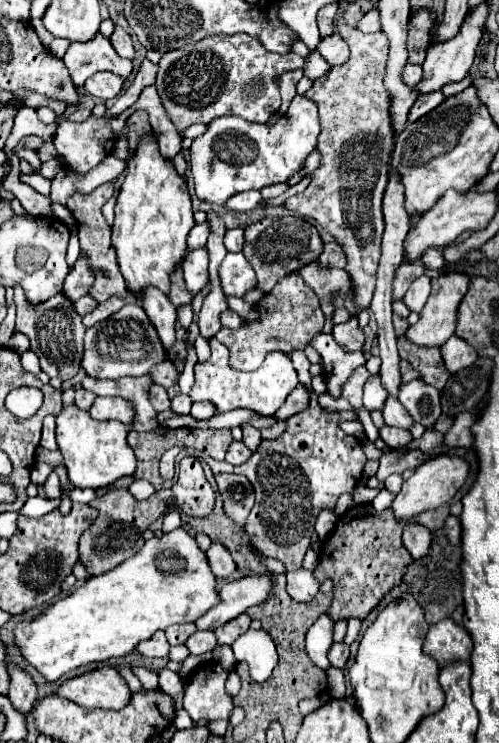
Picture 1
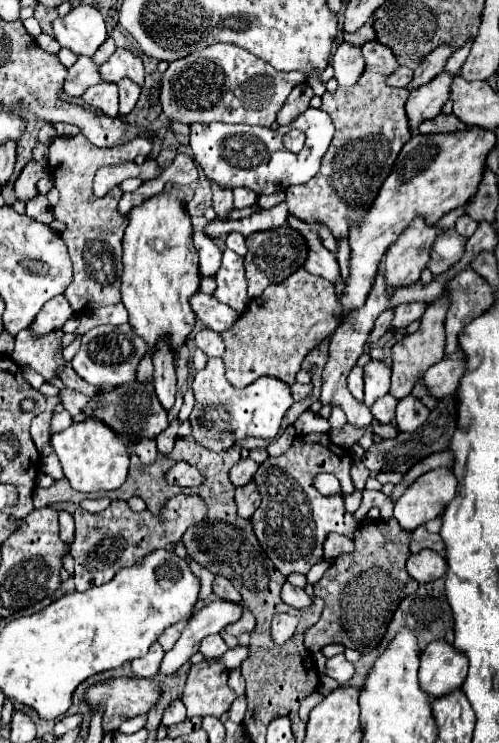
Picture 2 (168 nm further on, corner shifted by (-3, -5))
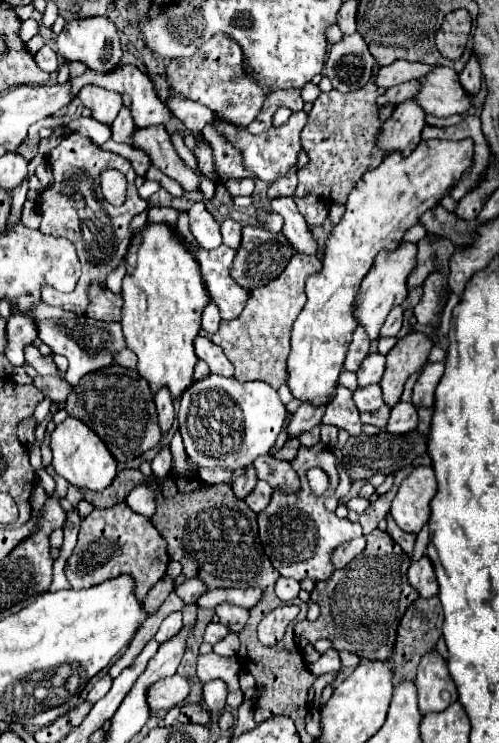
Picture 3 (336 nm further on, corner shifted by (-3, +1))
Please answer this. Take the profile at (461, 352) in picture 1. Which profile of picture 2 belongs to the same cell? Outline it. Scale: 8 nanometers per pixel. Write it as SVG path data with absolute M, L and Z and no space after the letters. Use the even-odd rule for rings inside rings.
M441 359L439 363L425 371L425 383L429 387L429 393L435 397L453 393L465 371L467 371L465 359Z

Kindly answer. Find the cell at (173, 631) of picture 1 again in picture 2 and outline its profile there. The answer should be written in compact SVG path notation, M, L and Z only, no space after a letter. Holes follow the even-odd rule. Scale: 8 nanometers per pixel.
M175 623L173 627L169 627L169 629L163 631L163 635L161 635L157 641L161 643L161 647L163 647L165 651L169 651L169 649L177 643L177 639L179 639L181 631L185 629L185 625L187 625L187 623Z

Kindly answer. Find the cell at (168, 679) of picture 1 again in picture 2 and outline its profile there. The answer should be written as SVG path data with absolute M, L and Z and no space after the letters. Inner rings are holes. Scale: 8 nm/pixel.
M175 699L175 701L171 701L171 705L165 709L161 723L169 727L169 725L175 725L175 723L181 723L183 719L185 719L185 705L183 705L181 699Z

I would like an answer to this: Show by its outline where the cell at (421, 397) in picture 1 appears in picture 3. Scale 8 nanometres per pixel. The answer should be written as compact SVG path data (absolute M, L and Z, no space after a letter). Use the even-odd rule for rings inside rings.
M397 403L397 407L391 409L391 417L389 417L389 423L387 423L387 429L389 433L395 433L395 435L405 435L405 433L411 433L413 429L417 427L417 411L411 403Z

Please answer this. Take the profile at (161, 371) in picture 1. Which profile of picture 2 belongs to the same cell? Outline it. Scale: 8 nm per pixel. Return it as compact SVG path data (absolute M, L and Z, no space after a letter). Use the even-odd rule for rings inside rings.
M147 353L139 367L137 367L137 381L143 381L143 383L153 383L153 363L151 363L151 355Z

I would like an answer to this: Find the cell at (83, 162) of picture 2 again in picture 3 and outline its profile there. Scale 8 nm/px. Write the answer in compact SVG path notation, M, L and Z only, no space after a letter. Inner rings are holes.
M69 133L63 137L63 141L49 153L49 165L53 171L53 185L47 187L39 195L39 209L41 209L41 227L39 231L53 237L65 237L69 239L77 253L79 261L83 265L81 279L69 295L51 289L49 285L41 287L41 299L49 305L57 305L63 309L69 309L77 315L83 315L87 309L87 289L93 279L105 281L105 277L123 261L127 247L131 243L131 231L129 223L135 215L147 209L147 201L143 201L135 187L135 171L131 163L111 151L101 151L95 147L87 137L81 133ZM105 169L117 169L127 177L127 201L121 207L113 207L107 203L99 193L99 173Z

